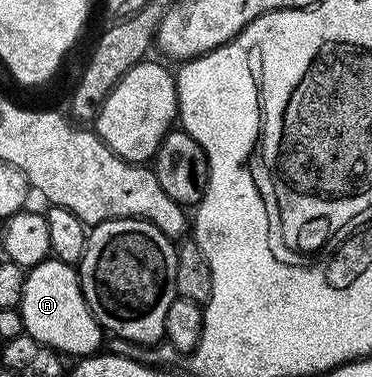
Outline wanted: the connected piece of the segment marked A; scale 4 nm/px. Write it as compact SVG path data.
M50 257L26 274L29 275L25 278L19 303L25 334L33 337L38 347L48 348L61 356L92 356L98 353L102 349L103 327L98 324L81 290L80 273L70 263Z

